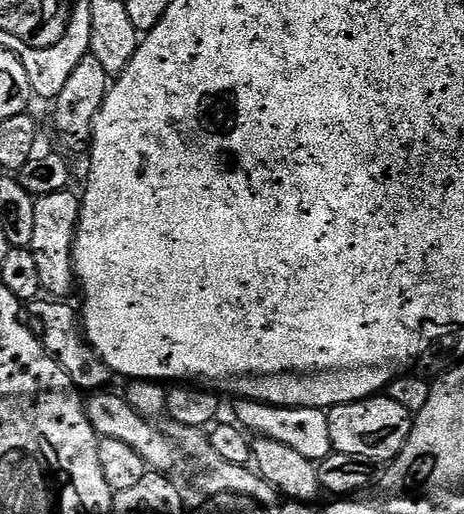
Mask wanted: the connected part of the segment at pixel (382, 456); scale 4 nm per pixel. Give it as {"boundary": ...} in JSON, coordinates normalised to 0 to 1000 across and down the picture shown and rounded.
{"boundary":[[[806,768],[784,772],[780,780],[759,780],[724,788],[720,796],[707,798],[709,829],[713,831],[713,862],[718,879],[739,885],[774,885],[782,893],[800,893],[808,901],[843,901],[869,877],[877,854],[890,837],[892,805],[877,800],[877,792],[851,784],[836,768]]]}

